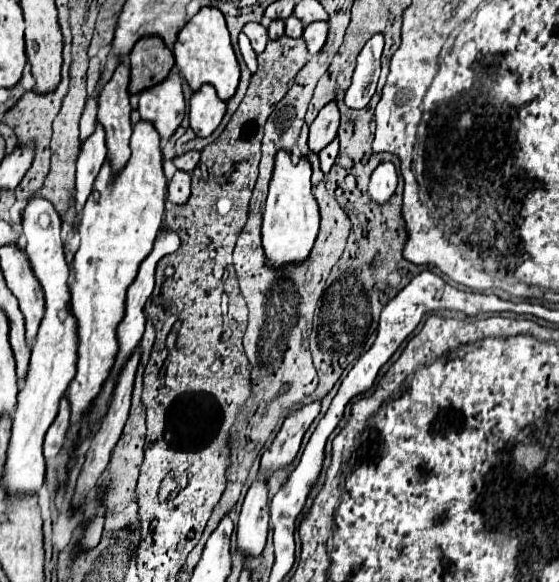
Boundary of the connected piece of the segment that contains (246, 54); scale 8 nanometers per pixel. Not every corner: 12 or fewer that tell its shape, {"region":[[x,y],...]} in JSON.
{"region":[[243,33],[239,49],[249,71],[257,71],[257,55]]}

